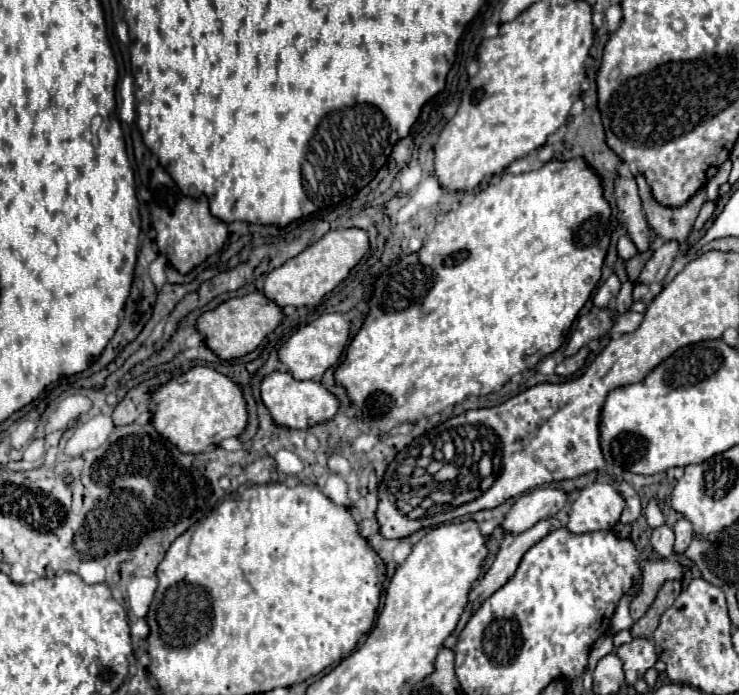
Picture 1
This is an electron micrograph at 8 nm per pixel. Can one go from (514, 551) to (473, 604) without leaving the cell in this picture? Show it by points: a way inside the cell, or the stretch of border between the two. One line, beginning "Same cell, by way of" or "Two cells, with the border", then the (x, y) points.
Same cell, by way of (494, 577)

